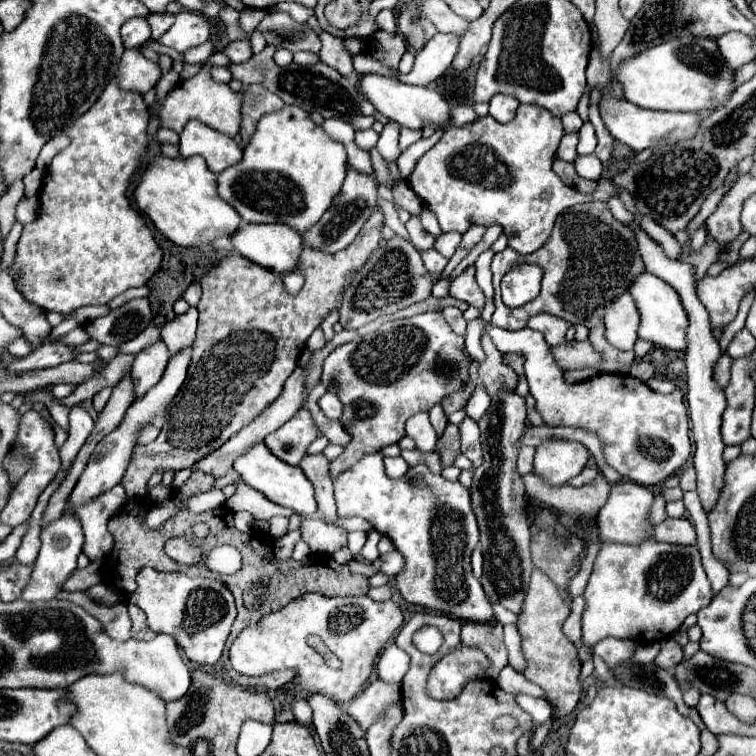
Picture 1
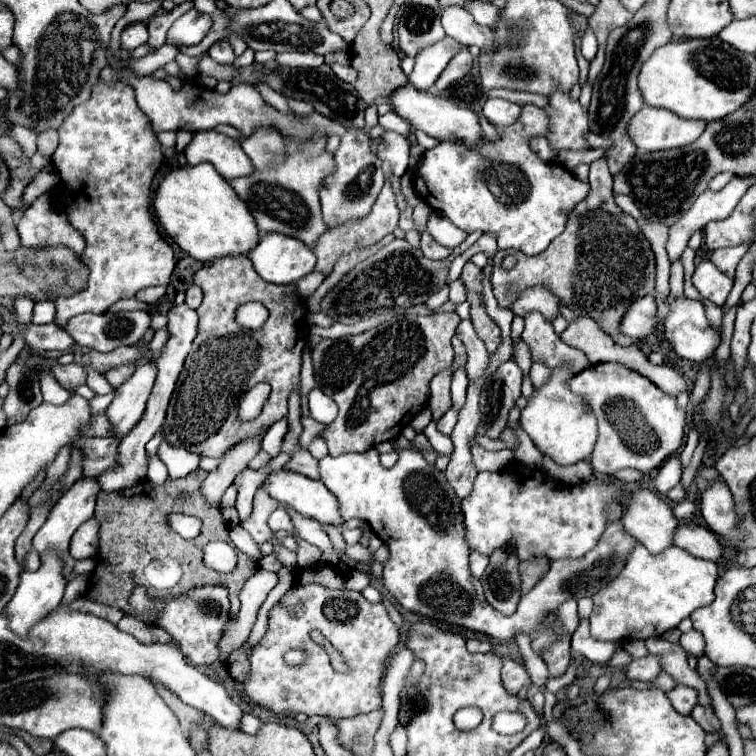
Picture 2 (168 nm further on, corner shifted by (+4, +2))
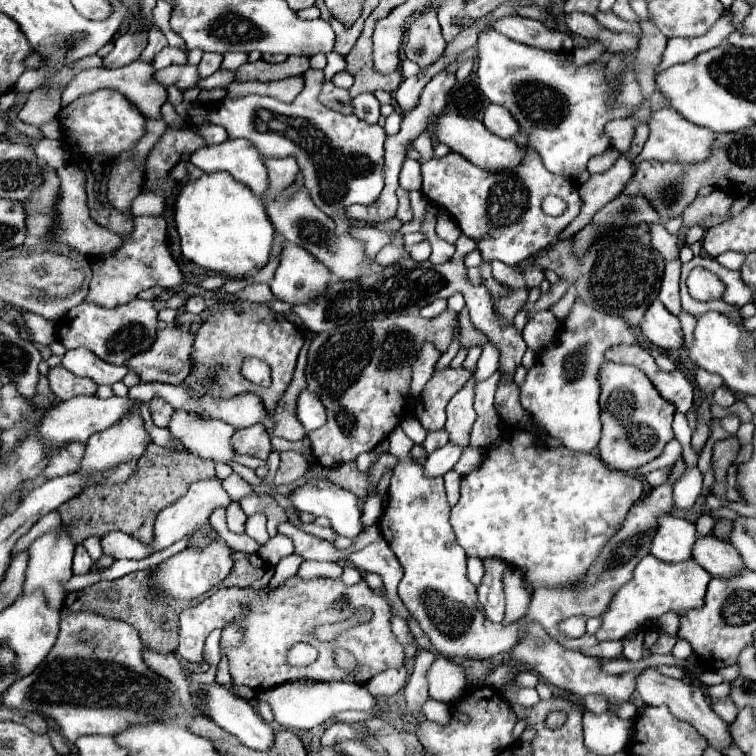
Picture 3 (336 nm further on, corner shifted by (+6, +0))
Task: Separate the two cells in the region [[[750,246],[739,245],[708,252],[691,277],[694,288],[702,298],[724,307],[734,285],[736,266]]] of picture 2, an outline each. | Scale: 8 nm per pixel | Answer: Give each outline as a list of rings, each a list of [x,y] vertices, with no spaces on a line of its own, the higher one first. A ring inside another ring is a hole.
[[[739,245],[729,248],[719,248],[718,250],[708,252],[707,256],[724,274],[734,279],[736,266],[739,264],[740,259],[744,257],[744,254],[748,252],[750,246]]]
[[[707,255],[695,267],[693,274],[691,277],[692,284],[700,296],[719,307],[724,307],[726,298],[728,298],[734,285],[734,279],[717,268]]]

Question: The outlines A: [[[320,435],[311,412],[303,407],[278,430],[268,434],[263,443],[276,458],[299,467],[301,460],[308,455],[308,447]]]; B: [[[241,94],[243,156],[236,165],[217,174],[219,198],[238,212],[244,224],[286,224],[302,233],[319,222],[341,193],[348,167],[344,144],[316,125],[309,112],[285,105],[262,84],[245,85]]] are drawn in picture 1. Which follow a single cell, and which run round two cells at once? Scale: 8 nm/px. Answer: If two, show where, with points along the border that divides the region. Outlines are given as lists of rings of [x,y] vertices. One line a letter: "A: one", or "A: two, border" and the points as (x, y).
A: one
B: two, border (284, 105), (277, 110), (268, 111), (256, 122), (255, 128), (244, 147)

